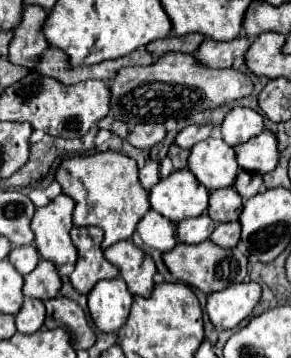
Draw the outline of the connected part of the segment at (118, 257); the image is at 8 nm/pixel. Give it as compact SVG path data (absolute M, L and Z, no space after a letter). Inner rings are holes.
M130 239L118 241L104 251L106 259L120 269L120 277L126 281L132 295L150 297L154 287L156 265L150 255L136 247Z

